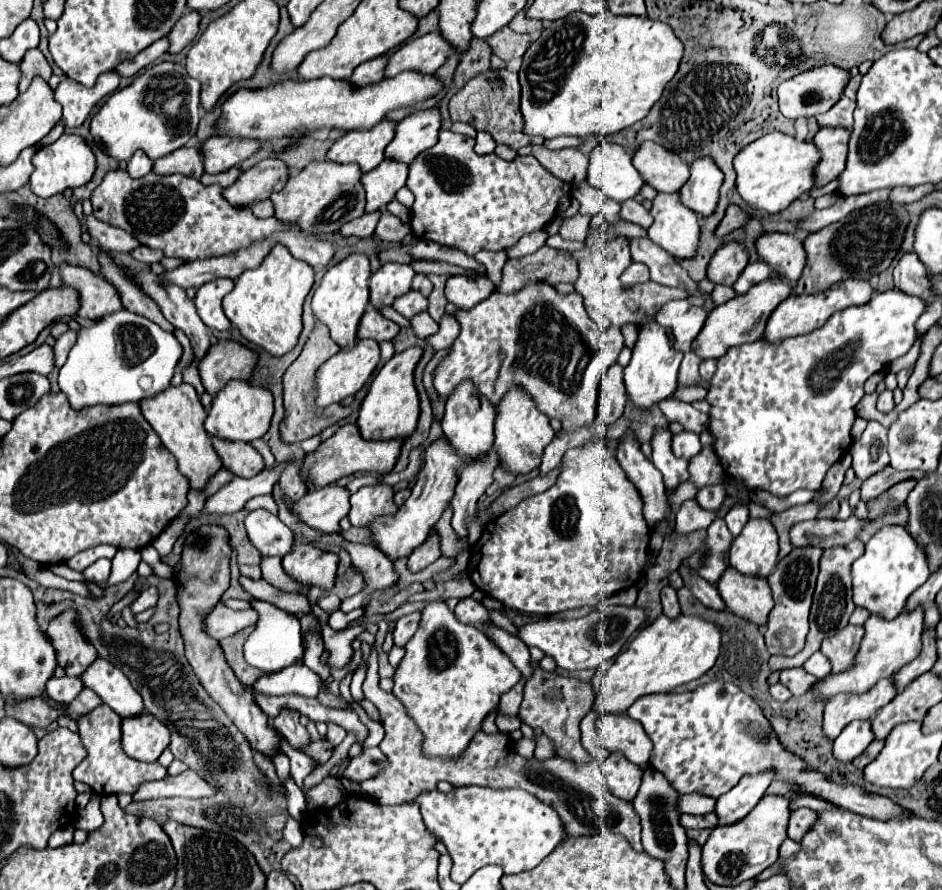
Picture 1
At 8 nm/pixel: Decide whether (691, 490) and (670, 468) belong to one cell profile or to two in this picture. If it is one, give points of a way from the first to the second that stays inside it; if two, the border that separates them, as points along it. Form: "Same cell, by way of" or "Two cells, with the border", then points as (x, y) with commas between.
Two cells, with the border (667, 492), (674, 491), (681, 483), (684, 483), (685, 481), (689, 480)

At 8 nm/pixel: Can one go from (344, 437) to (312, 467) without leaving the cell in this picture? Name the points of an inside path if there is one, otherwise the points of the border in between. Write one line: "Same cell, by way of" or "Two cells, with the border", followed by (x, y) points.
Same cell, by way of (329, 464)

